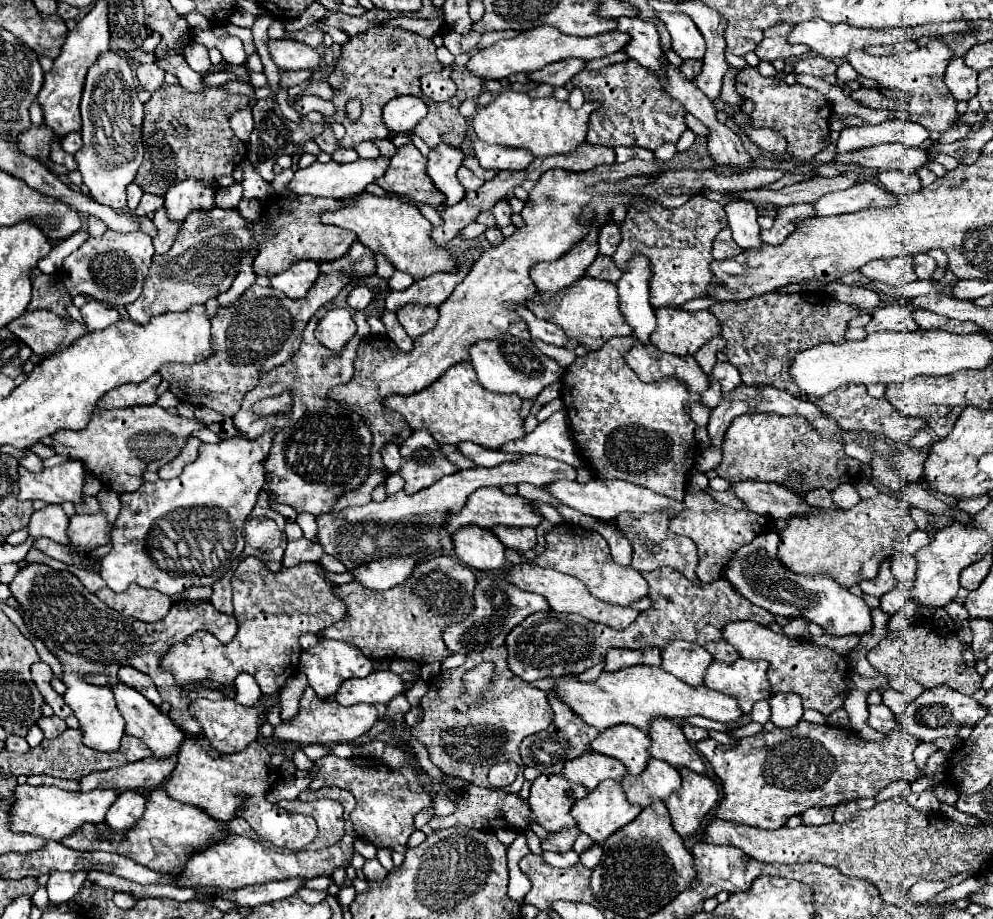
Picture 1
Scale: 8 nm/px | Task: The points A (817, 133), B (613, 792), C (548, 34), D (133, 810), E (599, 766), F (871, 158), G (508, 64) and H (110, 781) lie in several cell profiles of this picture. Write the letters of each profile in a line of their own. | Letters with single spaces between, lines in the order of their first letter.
A
B
C G
D
E
F
H

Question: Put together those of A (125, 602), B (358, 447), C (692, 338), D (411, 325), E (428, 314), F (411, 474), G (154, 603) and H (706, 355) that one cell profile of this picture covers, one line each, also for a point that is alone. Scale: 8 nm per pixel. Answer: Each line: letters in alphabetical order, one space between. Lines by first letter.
A G
B
C
D E
F
H

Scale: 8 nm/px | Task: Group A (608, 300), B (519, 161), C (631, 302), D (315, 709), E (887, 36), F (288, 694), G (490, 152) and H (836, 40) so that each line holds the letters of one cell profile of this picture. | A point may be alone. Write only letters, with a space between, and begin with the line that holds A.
A
B G
C
D
E H
F

